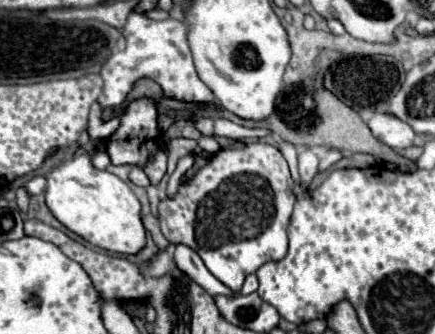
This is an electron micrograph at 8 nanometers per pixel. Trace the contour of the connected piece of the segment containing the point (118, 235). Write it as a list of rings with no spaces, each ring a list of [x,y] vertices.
[[[78,155],[64,161],[60,167],[52,169],[46,179],[46,205],[64,227],[106,251],[136,255],[146,247],[140,201],[128,183],[108,171],[94,169],[88,155]]]

